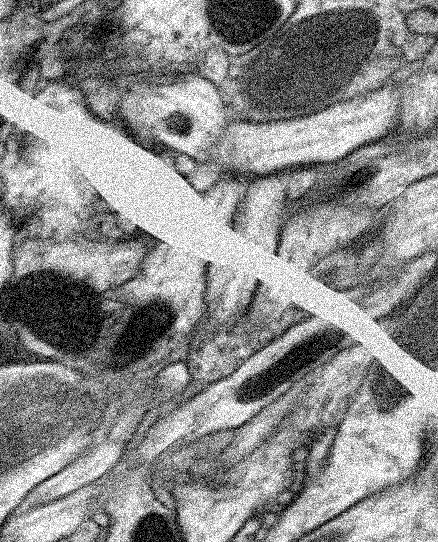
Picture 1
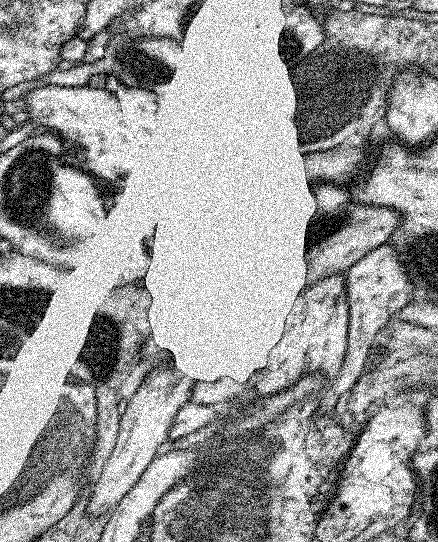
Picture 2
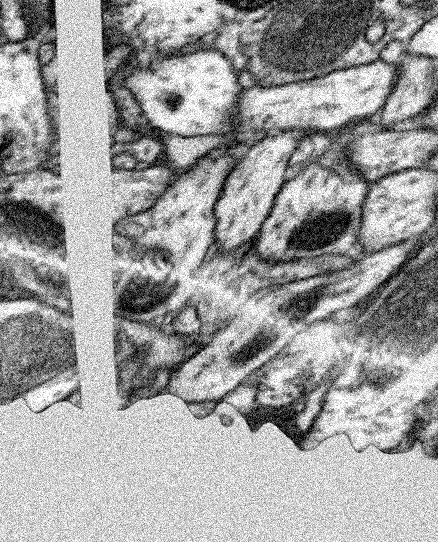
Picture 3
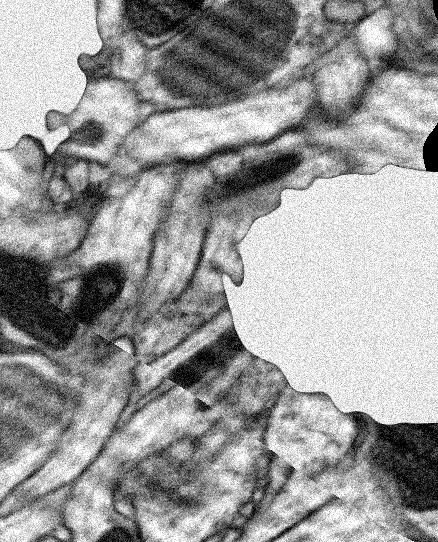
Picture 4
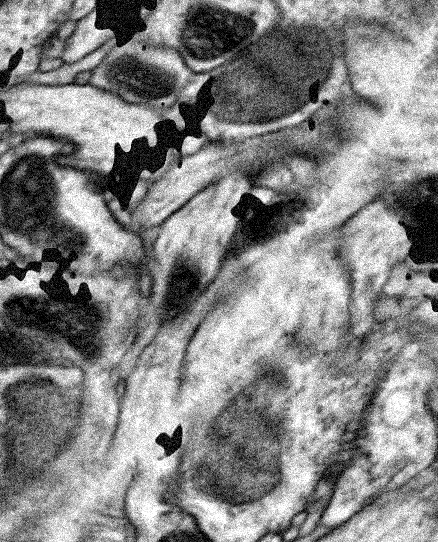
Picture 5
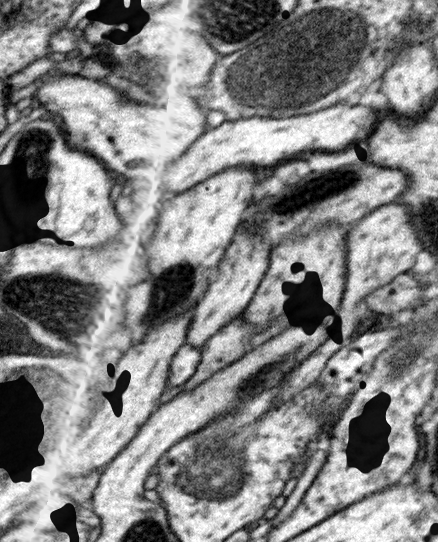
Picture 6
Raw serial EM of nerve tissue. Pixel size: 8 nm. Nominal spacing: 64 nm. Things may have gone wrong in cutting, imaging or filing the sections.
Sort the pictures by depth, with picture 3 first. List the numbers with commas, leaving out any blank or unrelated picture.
3, 1, 4, 6, 2, 5

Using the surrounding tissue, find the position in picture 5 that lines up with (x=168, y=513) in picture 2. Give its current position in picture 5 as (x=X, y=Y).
(x=197, y=468)

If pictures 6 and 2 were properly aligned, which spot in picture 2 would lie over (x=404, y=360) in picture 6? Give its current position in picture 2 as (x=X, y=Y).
(x=404, y=399)

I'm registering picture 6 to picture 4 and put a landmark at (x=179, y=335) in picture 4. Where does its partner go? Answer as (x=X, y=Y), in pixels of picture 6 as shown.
(x=246, y=343)

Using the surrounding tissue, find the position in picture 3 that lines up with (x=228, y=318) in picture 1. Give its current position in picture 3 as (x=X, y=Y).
(x=224, y=263)

